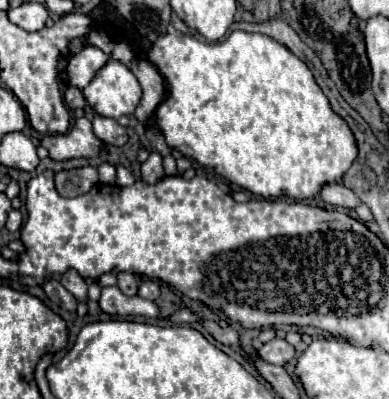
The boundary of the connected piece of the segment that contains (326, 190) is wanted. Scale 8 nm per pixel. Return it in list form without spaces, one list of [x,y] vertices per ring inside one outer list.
[[[342,184],[322,186],[320,198],[334,208],[356,208],[360,204],[360,200],[356,200],[356,196],[352,196],[352,192],[348,192],[348,188],[344,188]]]

